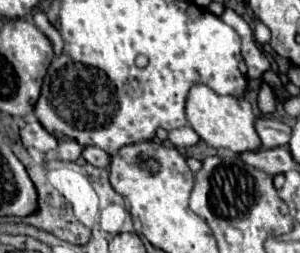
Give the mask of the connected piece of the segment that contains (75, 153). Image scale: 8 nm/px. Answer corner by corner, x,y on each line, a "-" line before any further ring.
62,140
56,148
56,154
64,162
76,162
82,154
82,146
76,140

